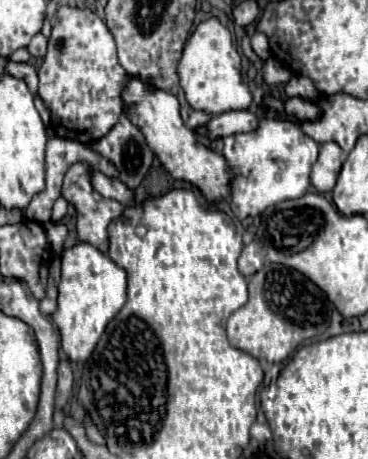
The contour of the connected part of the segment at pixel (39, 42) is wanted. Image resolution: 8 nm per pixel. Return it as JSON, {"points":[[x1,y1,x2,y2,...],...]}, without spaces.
{"points":[[43,34,33,36,33,40,31,40,31,44,27,46,27,50,31,52,31,56,35,56,35,58,43,58,45,52,47,52,47,38,45,38]]}

